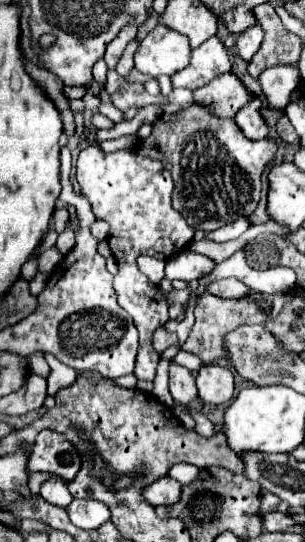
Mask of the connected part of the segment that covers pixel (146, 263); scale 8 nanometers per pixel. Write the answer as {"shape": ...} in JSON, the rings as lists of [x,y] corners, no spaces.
{"shape":[[[140,256],[138,258],[138,268],[154,284],[158,284],[160,280],[164,280],[164,260],[158,260],[154,256]]]}

